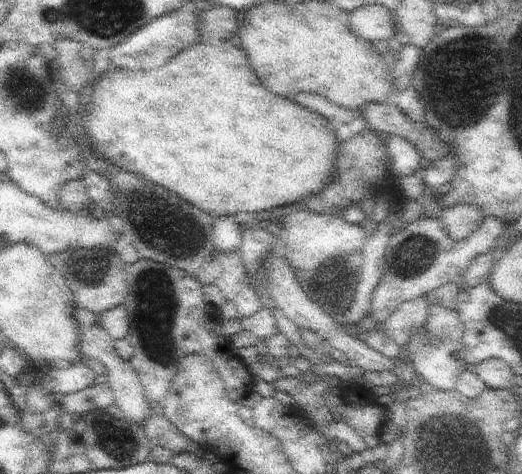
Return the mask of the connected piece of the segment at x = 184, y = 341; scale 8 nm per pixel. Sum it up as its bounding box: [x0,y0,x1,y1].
[122,257,254,417]

